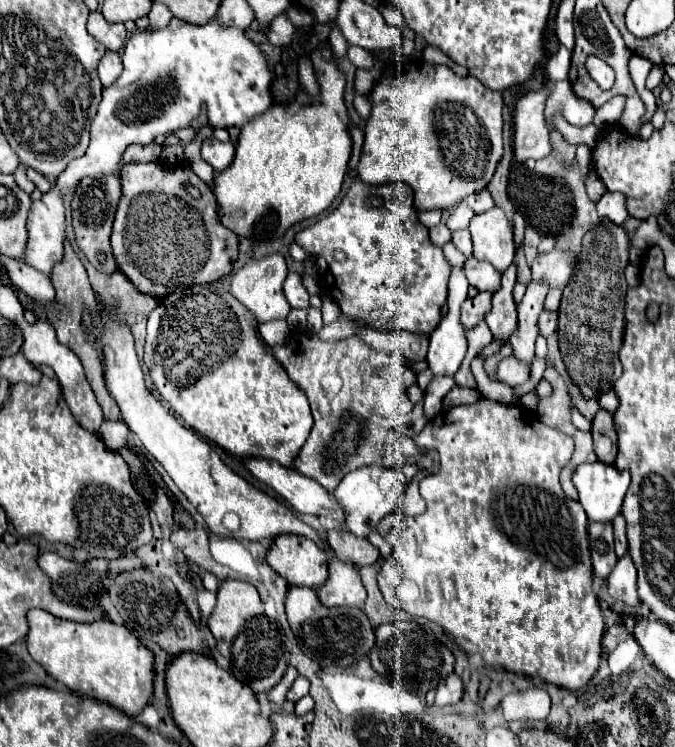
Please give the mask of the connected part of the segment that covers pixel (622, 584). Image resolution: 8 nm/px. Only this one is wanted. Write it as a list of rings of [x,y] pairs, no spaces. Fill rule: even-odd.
[[[628,552],[622,558],[618,558],[616,566],[608,576],[608,594],[614,600],[620,600],[624,604],[632,604],[632,606],[640,604],[640,598],[636,592],[636,568]]]

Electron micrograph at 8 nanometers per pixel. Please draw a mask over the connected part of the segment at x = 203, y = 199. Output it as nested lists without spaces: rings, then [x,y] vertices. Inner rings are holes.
[[[160,160],[146,164],[144,162],[124,164],[120,180],[122,180],[122,198],[112,226],[112,250],[118,268],[130,278],[130,282],[142,294],[162,298],[178,286],[216,282],[232,272],[232,264],[238,258],[238,234],[222,226],[220,208],[212,188],[192,172],[188,162],[176,162],[172,166],[166,166]],[[184,182],[192,182],[192,186],[200,190],[200,198],[192,198],[184,190]]]

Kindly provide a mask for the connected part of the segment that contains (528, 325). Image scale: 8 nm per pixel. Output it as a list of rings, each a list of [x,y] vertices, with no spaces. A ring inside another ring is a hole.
[[[530,280],[526,284],[526,294],[518,304],[518,328],[512,334],[514,356],[532,364],[534,340],[538,336],[538,316],[544,306],[548,286],[544,280]]]

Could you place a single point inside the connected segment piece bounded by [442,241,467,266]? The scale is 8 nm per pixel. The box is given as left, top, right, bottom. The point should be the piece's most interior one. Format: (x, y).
(454, 257)

